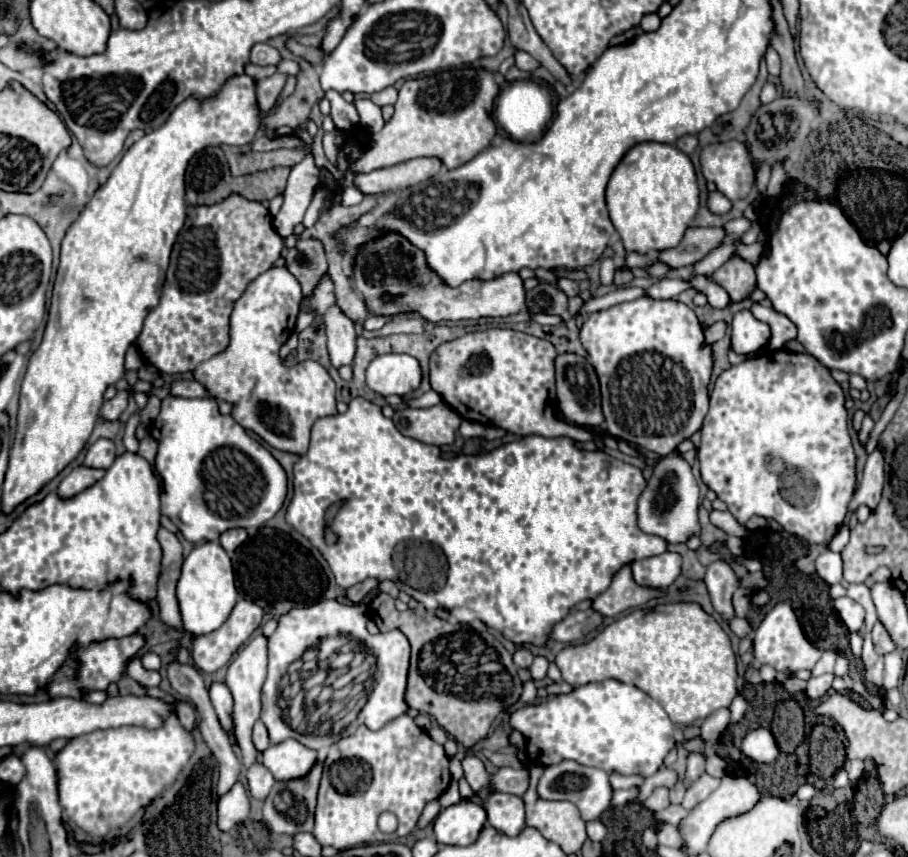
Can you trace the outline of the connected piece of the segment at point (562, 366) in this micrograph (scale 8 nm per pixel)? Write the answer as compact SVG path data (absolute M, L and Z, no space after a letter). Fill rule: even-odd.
M564 352L558 354L554 360L556 368L556 396L558 396L558 408L564 414L564 418L570 424L584 426L584 428L598 428L604 422L602 408L600 408L600 384L594 366L590 364L588 358L574 354L574 352Z

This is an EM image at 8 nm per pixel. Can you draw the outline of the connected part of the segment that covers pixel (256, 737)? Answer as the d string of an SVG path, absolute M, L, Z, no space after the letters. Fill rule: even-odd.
M258 720L256 724L254 724L254 734L252 734L252 740L254 740L254 746L262 752L262 750L266 750L268 746L270 746L270 738L268 738L268 730L266 730L266 726L264 726L264 722L262 720Z

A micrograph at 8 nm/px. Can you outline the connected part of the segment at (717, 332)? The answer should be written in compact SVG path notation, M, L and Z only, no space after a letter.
M716 322L716 324L712 324L706 332L704 332L704 346L714 346L714 342L718 342L724 334L726 334L726 324L724 322Z

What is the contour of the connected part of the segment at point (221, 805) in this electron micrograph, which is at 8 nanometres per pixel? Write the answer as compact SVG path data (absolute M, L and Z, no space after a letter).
M236 782L226 794L218 800L218 828L230 830L238 822L242 822L250 812L248 792L242 782Z

